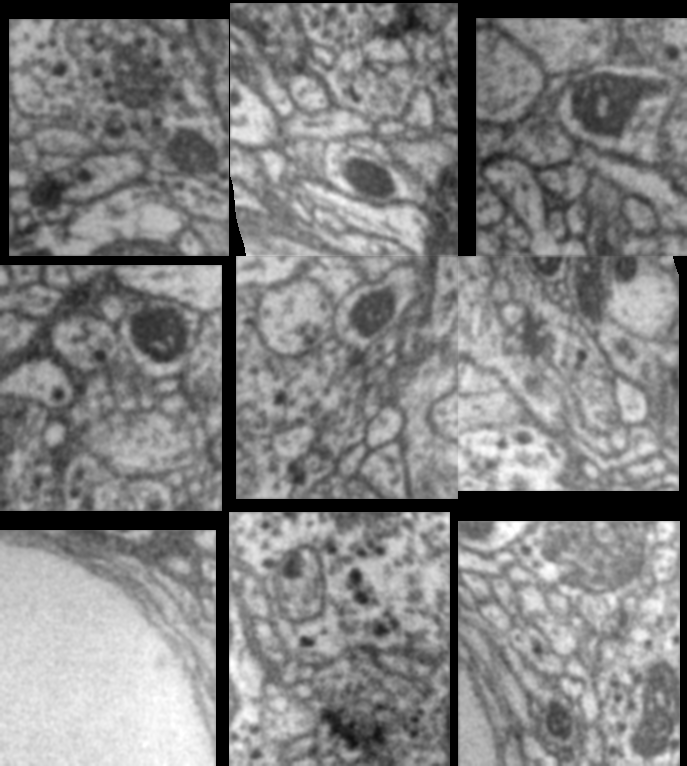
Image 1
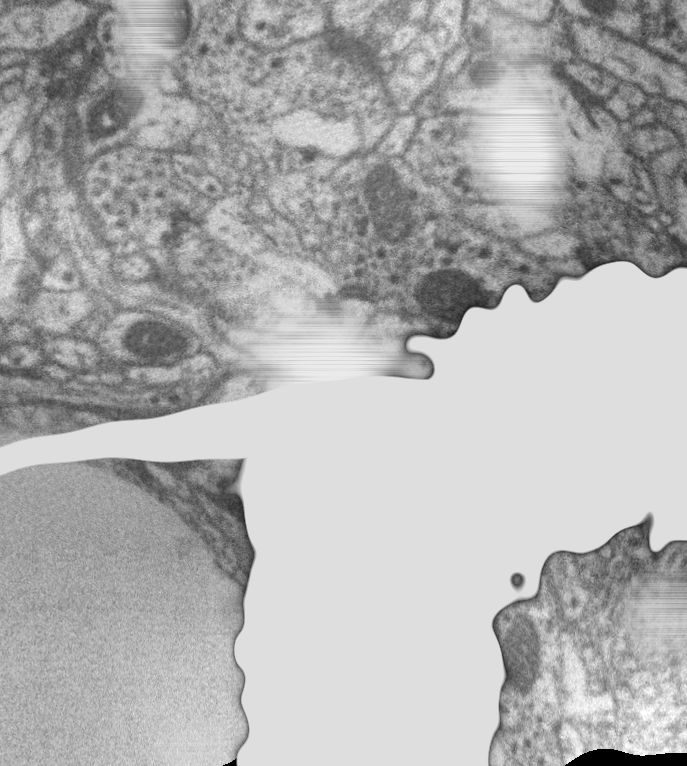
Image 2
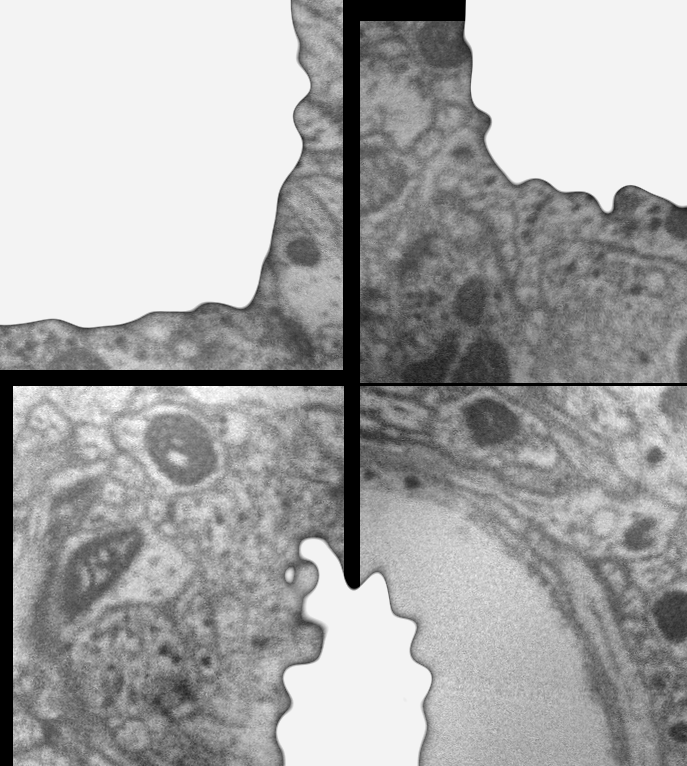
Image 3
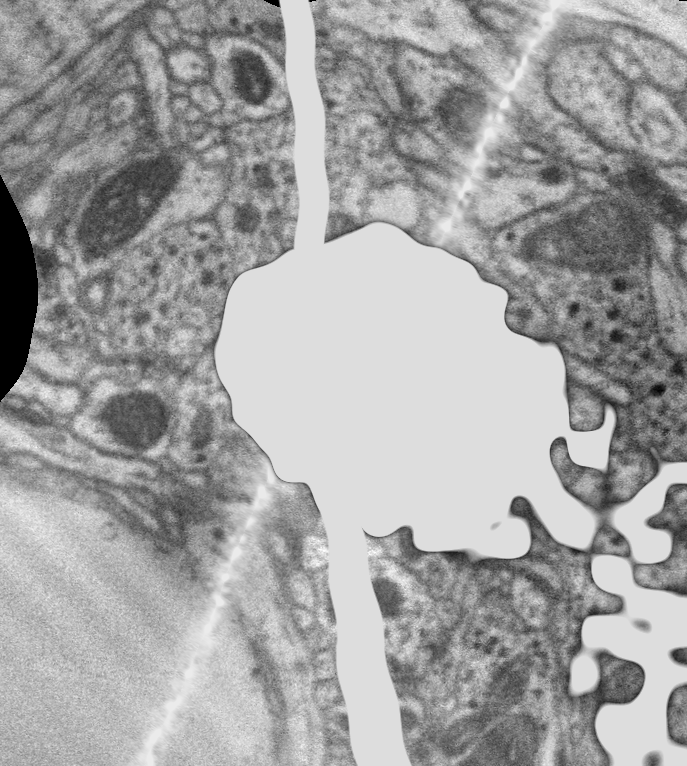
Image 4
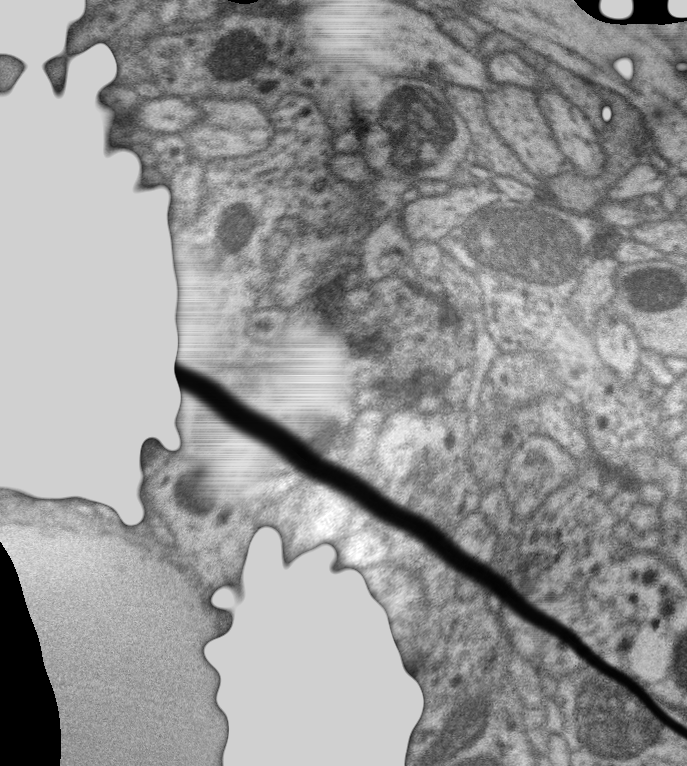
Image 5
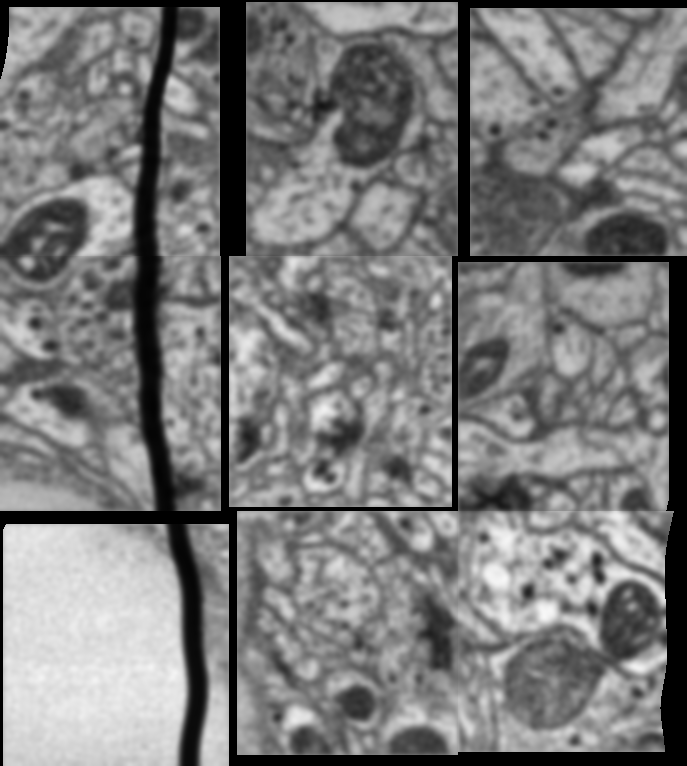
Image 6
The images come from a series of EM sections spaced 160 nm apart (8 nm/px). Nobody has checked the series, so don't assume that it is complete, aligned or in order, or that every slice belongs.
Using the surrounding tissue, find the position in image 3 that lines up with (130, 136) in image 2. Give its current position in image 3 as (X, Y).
(127, 588)

